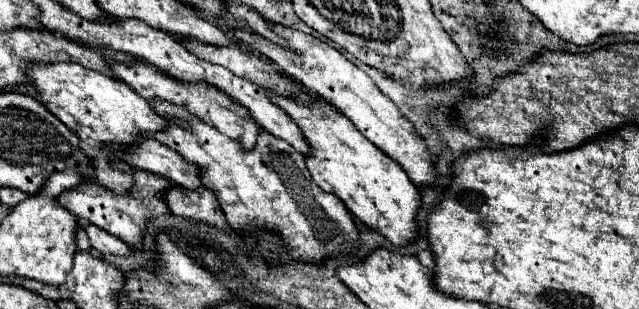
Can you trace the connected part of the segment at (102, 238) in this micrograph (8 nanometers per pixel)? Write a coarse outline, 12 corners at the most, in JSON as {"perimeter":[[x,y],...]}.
{"perimeter":[[96,225],[86,233],[92,247],[102,255],[128,257],[132,253],[122,239]]}

